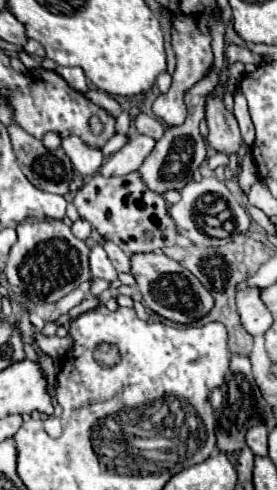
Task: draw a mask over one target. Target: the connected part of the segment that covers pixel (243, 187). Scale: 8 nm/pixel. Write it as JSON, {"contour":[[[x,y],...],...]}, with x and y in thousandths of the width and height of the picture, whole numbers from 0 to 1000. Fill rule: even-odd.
{"contour":[[[899,327],[899,339],[877,343],[877,351],[870,351],[863,367],[856,367],[856,380],[863,380],[870,396],[892,400],[892,396],[899,396],[899,384],[906,384],[921,371],[928,371],[928,343],[921,343],[921,331]]]}

